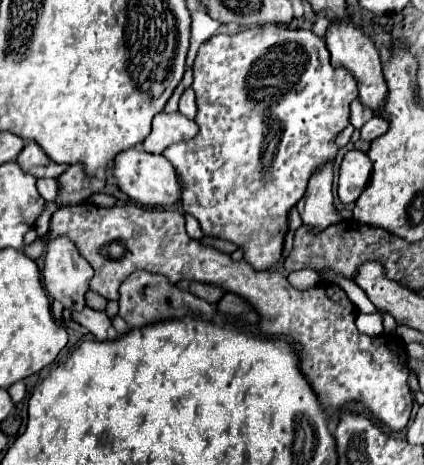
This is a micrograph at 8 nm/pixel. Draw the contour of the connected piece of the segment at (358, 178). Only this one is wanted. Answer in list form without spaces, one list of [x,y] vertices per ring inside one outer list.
[[[349,151],[343,157],[341,169],[339,169],[339,187],[337,195],[341,203],[353,203],[359,199],[363,189],[367,187],[367,181],[371,177],[371,161],[363,151]]]

